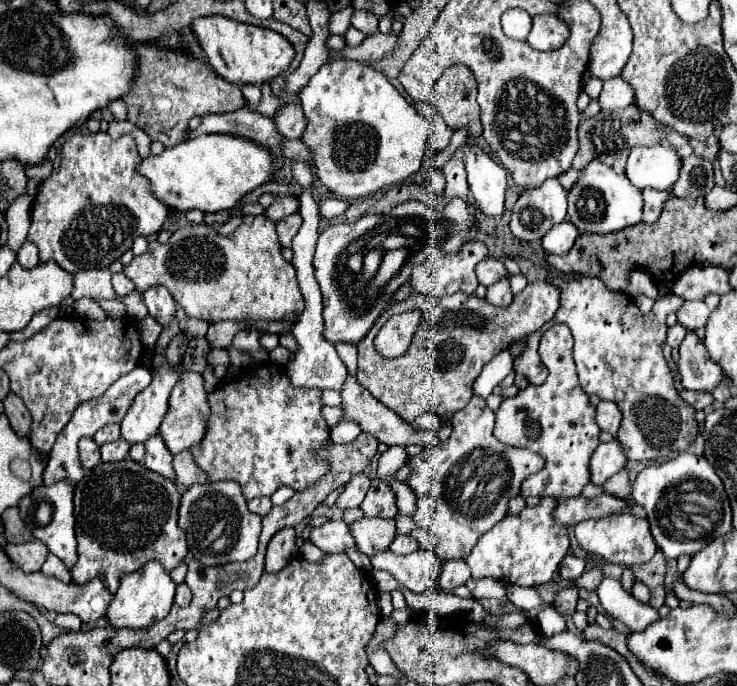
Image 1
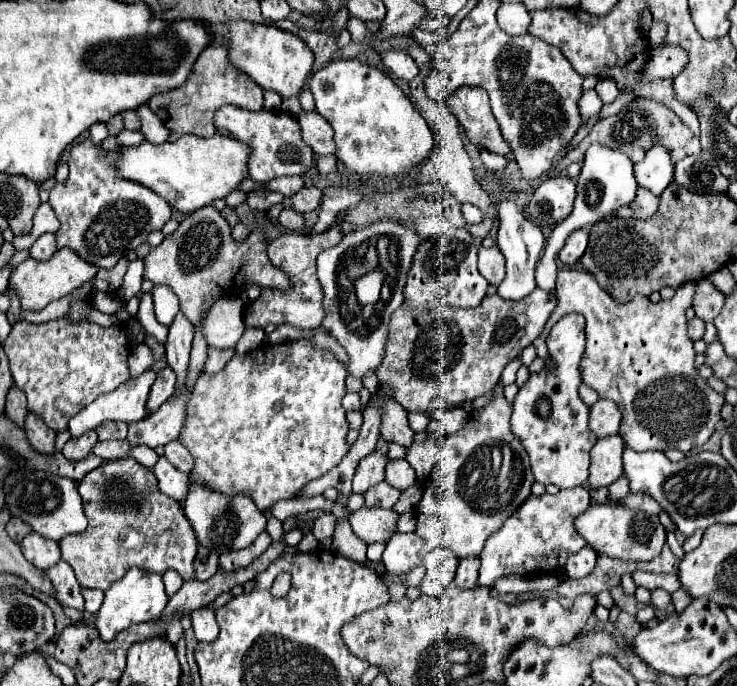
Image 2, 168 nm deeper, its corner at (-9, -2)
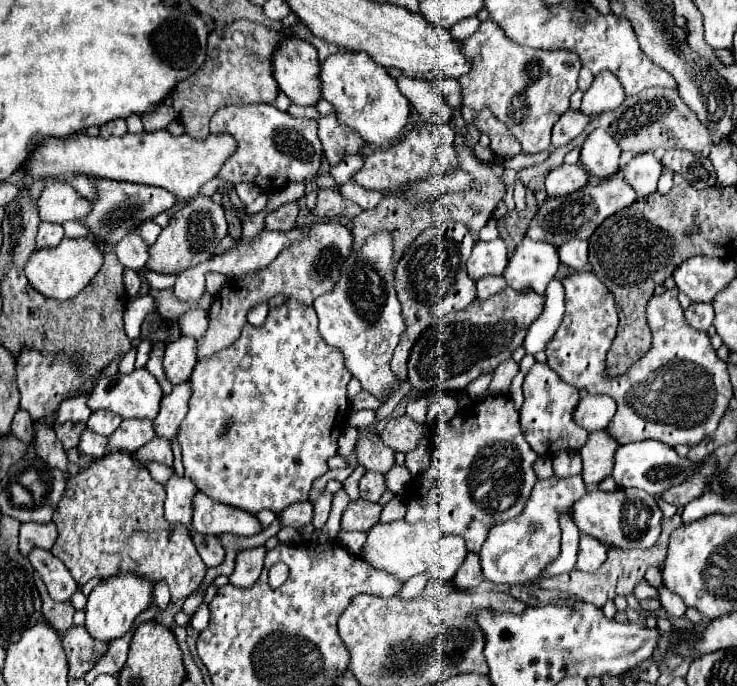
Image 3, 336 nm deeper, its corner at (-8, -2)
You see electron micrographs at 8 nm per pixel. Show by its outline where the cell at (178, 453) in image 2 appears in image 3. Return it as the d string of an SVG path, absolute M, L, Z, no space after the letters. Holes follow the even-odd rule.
M155 437L155 441L151 441L145 447L141 447L137 453L133 453L133 457L141 465L145 461L157 461L157 463L173 467L173 449L171 449L171 443L165 441L163 437Z

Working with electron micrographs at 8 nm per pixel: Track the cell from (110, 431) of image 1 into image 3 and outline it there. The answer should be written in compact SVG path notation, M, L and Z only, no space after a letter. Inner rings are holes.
M95 411L91 413L89 421L87 421L87 427L99 435L113 435L113 431L117 431L117 425L121 425L121 417L111 413L111 411Z

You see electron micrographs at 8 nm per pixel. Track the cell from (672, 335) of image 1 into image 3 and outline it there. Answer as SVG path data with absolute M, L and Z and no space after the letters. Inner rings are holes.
M691 303L691 307L685 311L685 319L693 329L707 331L713 325L713 307L705 303Z

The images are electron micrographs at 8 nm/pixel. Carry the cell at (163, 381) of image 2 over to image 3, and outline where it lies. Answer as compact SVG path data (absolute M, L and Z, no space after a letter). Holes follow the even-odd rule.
M181 337L181 341L167 343L163 369L165 369L165 379L171 385L177 385L179 381L185 381L191 375L197 363L195 349L197 349L197 343L191 337Z

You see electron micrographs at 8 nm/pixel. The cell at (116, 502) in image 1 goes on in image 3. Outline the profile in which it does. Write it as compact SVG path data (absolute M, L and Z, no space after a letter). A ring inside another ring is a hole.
M121 451L109 453L67 481L67 493L53 517L59 537L51 553L67 565L79 585L85 585L93 577L107 579L133 571L153 583L161 579L167 581L171 601L185 599L199 589L207 569L195 549L189 529L165 521L163 501L163 485L153 481L149 471L133 461L133 455ZM135 531L149 535L147 547L141 543L137 543L137 547L127 547L127 539Z

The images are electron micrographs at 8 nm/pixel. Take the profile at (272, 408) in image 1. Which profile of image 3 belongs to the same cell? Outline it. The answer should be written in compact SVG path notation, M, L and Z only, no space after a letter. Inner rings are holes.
M287 301L277 309L271 309L267 315L267 321L261 327L245 325L241 331L241 337L225 351L221 351L217 357L199 361L189 377L193 395L189 399L189 413L179 425L177 441L181 445L183 453L183 467L185 475L191 477L201 493L211 497L213 501L221 501L239 509L245 509L249 513L259 513L261 509L271 509L275 513L281 513L285 505L293 505L297 501L307 501L311 483L327 471L327 459L337 455L337 439L343 431L343 425L349 415L349 399L347 399L347 383L351 381L349 371L343 365L343 353L337 347L331 347L325 343L325 339L317 331L317 315L311 307L303 307L295 301Z

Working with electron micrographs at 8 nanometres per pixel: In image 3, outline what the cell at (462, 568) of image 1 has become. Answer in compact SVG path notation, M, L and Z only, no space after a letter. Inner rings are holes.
M469 553L467 559L463 561L463 565L459 567L457 575L453 577L453 583L461 589L473 589L481 581L483 581L483 573L481 573L481 565L479 565L479 555Z

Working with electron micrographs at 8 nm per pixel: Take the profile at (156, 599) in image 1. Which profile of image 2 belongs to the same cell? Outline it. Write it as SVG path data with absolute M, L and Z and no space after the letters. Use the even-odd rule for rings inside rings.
M134 567L134 569L128 569L124 577L114 581L110 585L110 589L104 591L104 601L102 601L102 607L98 609L98 613L94 615L94 619L96 619L94 625L96 625L102 641L110 641L112 637L116 637L120 631L124 631L126 627L130 627L134 623L146 623L146 621L154 621L156 617L160 617L166 603L168 603L168 595L164 591L162 575L146 573L144 569Z

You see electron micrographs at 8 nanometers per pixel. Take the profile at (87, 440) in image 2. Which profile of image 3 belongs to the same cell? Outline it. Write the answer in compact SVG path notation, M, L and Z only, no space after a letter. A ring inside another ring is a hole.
M65 423L55 427L57 439L63 443L63 447L69 451L71 447L77 447L81 441L81 433L87 429L85 423Z

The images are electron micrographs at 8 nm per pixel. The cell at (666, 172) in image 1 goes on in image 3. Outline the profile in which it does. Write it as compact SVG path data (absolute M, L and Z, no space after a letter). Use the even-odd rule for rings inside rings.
M643 153L643 155L637 155L635 159L631 159L625 167L623 167L623 175L625 175L625 181L637 189L637 195L639 197L647 197L651 195L653 191L657 191L657 183L659 183L659 177L663 173L663 165L661 161L651 155L651 153Z

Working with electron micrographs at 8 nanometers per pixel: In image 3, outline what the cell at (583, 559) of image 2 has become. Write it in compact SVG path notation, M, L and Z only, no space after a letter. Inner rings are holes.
M581 535L579 553L577 553L577 569L583 573L597 571L607 557L607 547L599 543L595 537Z

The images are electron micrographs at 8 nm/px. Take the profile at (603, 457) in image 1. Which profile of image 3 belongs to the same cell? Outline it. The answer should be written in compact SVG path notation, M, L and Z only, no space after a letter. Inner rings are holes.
M607 431L589 433L589 439L581 449L581 459L585 455L585 485L589 489L597 487L613 473L613 453L617 447L617 441L613 441Z

